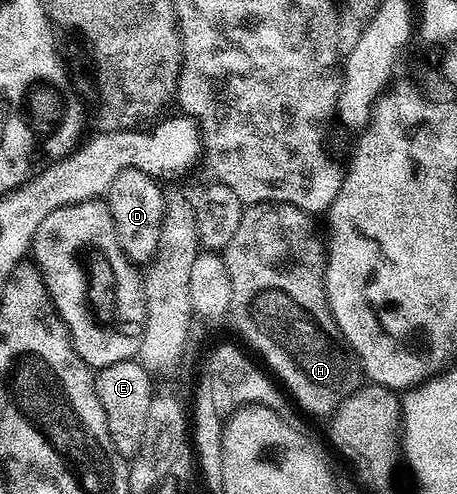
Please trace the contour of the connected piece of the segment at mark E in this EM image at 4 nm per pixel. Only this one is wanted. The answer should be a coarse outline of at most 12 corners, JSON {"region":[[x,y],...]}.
{"region":[[139,359],[95,373],[114,450],[138,454],[154,395]]}

